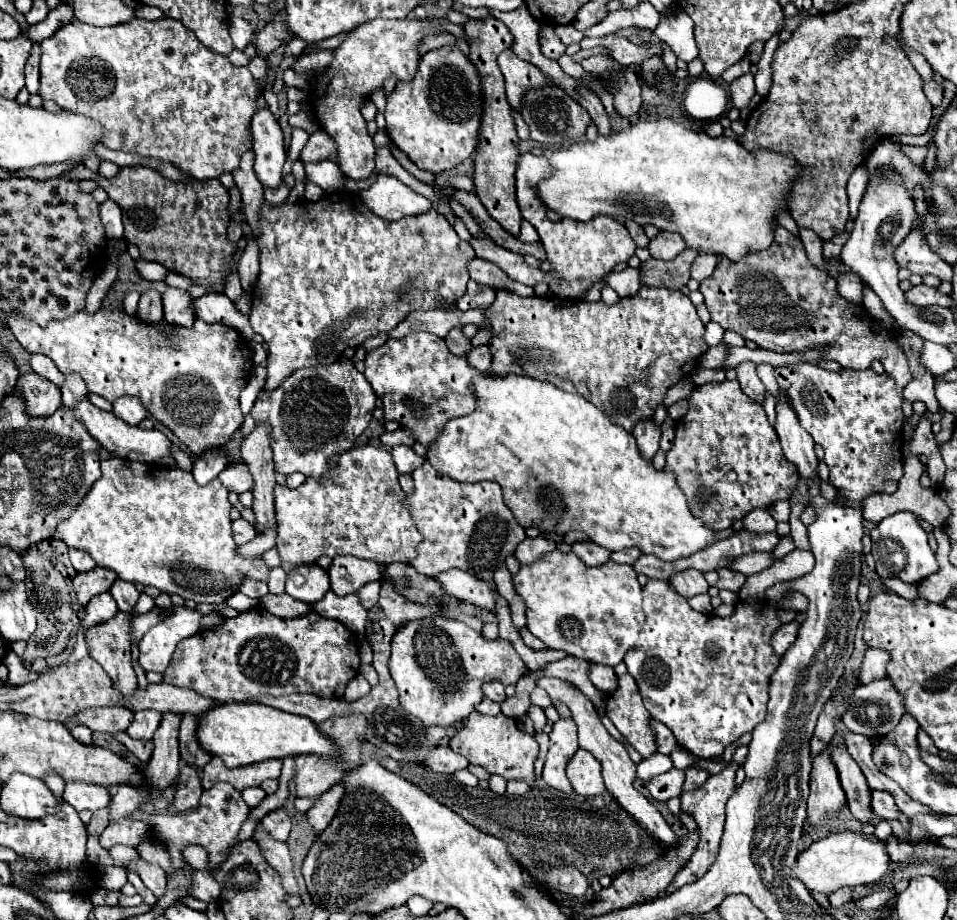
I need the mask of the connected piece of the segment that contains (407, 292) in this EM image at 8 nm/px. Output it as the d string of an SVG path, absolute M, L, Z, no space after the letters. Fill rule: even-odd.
M336 191L336 193L326 193L320 201L310 203L310 201L298 201L294 205L278 205L272 207L268 203L262 205L260 211L262 217L262 235L258 239L260 245L260 275L258 281L252 289L252 313L250 313L250 323L254 333L262 335L264 341L268 343L268 379L266 379L266 387L278 387L278 383L282 383L282 379L286 375L290 375L296 369L302 367L316 367L316 365L330 365L334 361L338 361L344 353L346 347L356 347L360 343L364 343L370 335L376 335L380 331L392 331L400 321L406 319L408 313L412 311L420 311L420 309L434 309L438 299L448 299L450 303L454 303L454 299L458 299L458 295L466 293L466 283L468 283L468 263L470 259L476 257L474 249L464 243L454 227L446 221L444 215L436 213L436 211L428 211L426 215L414 215L410 219L400 219L400 221L384 221L378 219L366 205L360 203L356 193L350 191Z

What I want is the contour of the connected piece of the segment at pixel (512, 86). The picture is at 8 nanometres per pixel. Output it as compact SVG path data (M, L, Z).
M510 47L500 53L498 65L500 65L504 81L506 81L506 97L508 97L510 105L514 109L518 109L522 93L528 91L530 87L540 87L540 85L546 85L546 83L554 85L532 63L526 63L514 51L510 51Z

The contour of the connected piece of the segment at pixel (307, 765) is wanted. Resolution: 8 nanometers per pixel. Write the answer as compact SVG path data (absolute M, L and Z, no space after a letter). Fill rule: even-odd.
M314 755L294 757L294 785L296 797L318 797L336 785L342 777L342 771L326 759L314 759Z

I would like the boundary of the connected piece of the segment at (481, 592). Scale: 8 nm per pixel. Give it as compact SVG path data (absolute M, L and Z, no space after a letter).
M450 569L446 573L440 573L436 579L444 585L444 591L454 595L456 599L464 599L478 607L486 607L494 611L494 595L490 591L490 583L462 569Z

